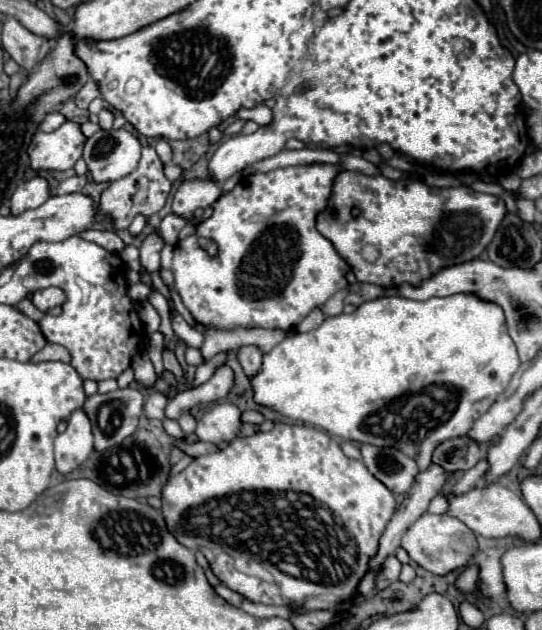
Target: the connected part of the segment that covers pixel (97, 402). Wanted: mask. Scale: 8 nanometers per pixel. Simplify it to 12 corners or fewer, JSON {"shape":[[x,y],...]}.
{"shape":[[132,386],[88,396],[94,448],[132,436],[146,396]]}

